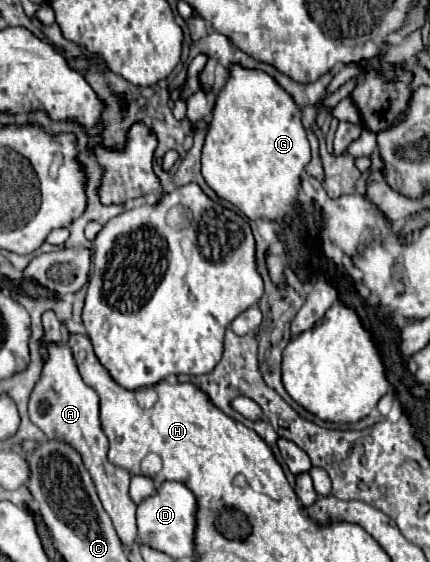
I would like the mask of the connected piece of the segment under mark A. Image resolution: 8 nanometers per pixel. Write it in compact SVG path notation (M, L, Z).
M69 341L59 343L47 343L47 361L43 363L43 371L39 381L35 383L35 389L29 397L29 419L47 435L47 439L65 439L71 447L75 447L85 467L89 469L99 499L105 507L105 511L111 515L115 531L123 545L131 545L137 537L137 525L135 525L135 509L137 505L129 497L129 471L113 465L107 459L109 441L99 425L99 397L97 393L83 383L77 363L73 359L73 351L69 347Z

